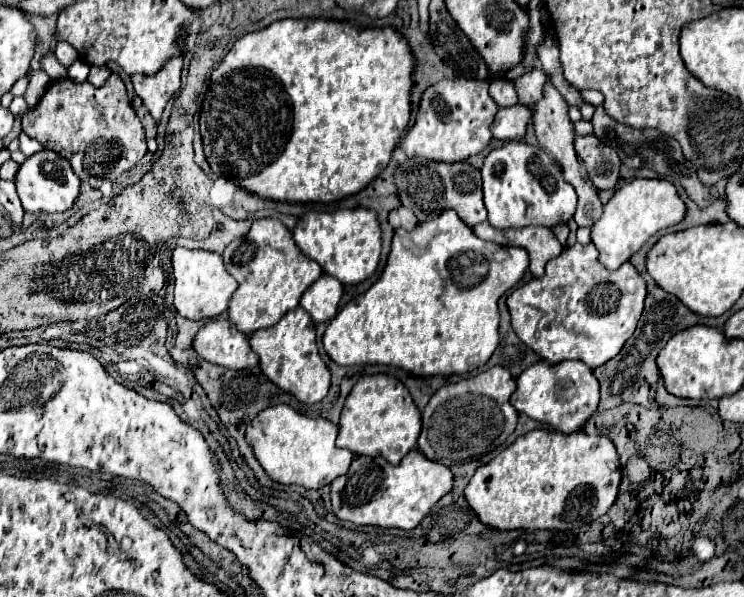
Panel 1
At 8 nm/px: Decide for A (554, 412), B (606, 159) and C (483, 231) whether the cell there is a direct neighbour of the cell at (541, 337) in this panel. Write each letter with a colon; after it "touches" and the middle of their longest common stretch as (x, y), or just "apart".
A: touches (568, 360)
B: apart
C: touches (546, 262)

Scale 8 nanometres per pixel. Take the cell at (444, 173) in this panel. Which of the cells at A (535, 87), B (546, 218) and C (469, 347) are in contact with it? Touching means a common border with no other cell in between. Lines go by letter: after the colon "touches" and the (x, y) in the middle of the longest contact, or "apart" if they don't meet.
A: apart
B: touches (482, 195)
C: touches (455, 212)

